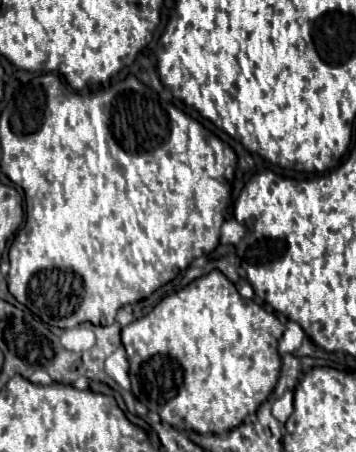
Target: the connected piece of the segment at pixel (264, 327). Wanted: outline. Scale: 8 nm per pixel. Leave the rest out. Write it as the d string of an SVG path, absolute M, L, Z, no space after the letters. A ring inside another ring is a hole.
M212 270L206 276L200 276L196 280L192 280L188 286L184 286L182 290L166 296L164 300L160 300L152 312L148 312L144 318L138 318L134 322L130 322L128 326L122 328L122 344L128 352L128 362L130 362L130 380L132 380L132 392L134 396L144 402L148 406L148 410L158 412L160 418L164 422L168 422L170 426L174 426L180 432L186 430L194 430L200 434L212 432L212 434L226 434L232 428L236 428L238 424L242 424L242 420L248 414L254 414L258 410L258 406L268 400L268 396L272 394L276 382L278 382L278 374L280 374L280 354L278 354L278 340L284 334L286 326L278 320L278 316L274 312L266 312L262 306L258 306L254 300L246 300L238 294L236 286L220 272L220 270Z

